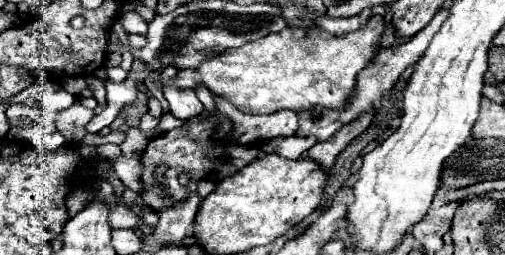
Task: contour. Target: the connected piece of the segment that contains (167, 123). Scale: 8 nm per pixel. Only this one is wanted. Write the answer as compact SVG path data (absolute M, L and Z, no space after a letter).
M170 112L162 114L162 116L160 116L160 120L158 120L158 128L160 128L162 132L168 132L168 130L172 130L172 128L178 128L180 124L182 124L182 120L174 118Z

